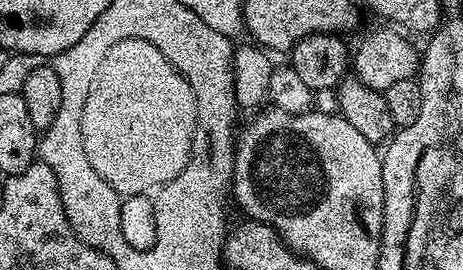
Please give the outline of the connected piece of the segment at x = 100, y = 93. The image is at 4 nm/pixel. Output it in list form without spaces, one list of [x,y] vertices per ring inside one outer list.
[[[140,37],[120,40],[104,52],[102,63],[83,103],[82,147],[87,162],[122,197],[153,192],[177,178],[192,153],[196,134],[197,101],[189,81],[152,43]]]

